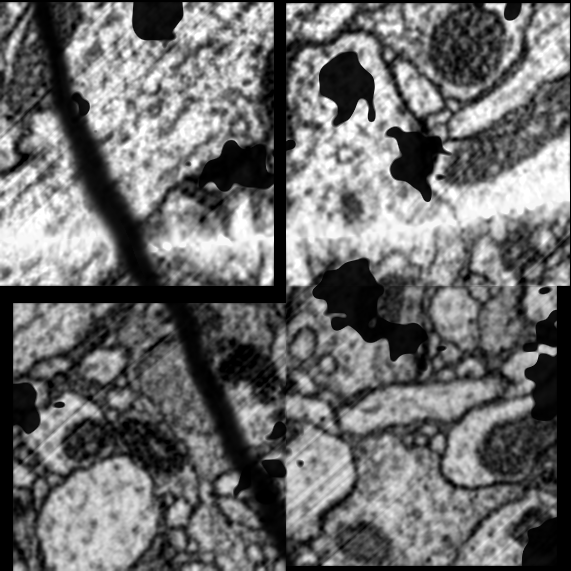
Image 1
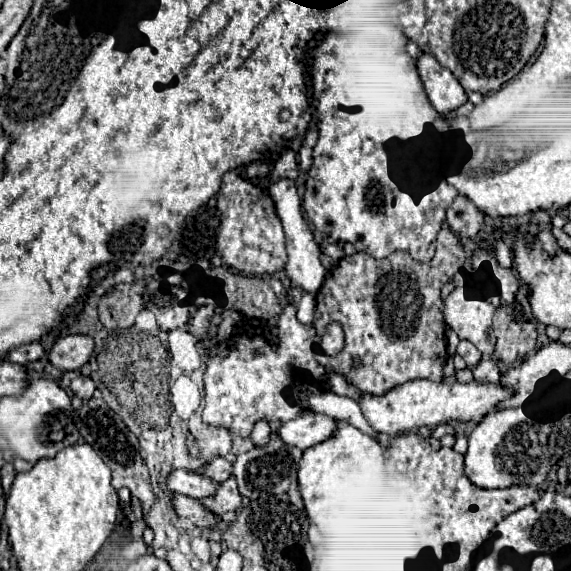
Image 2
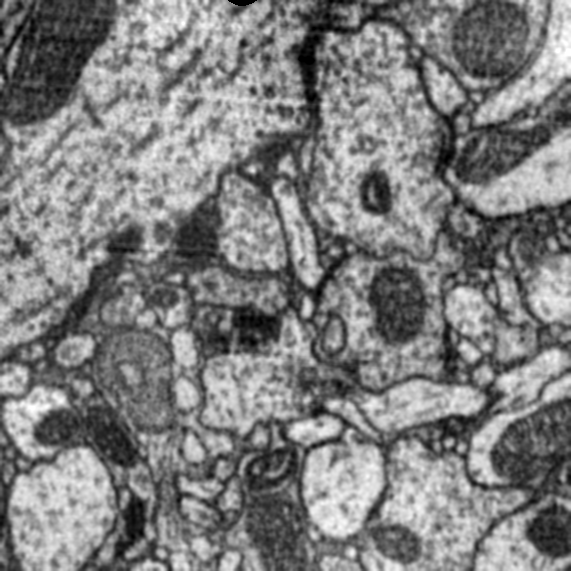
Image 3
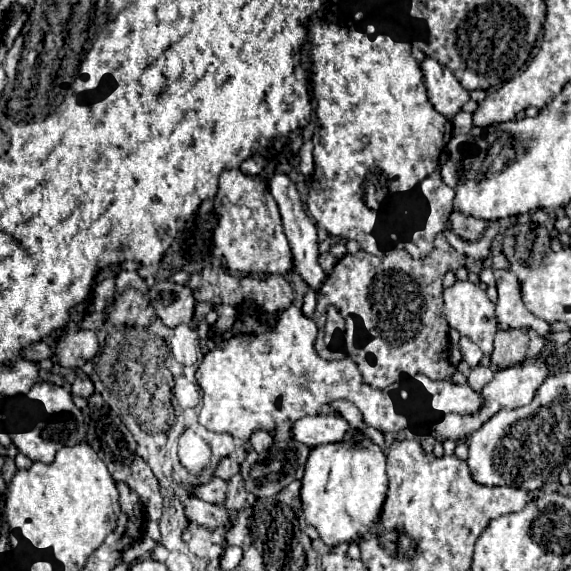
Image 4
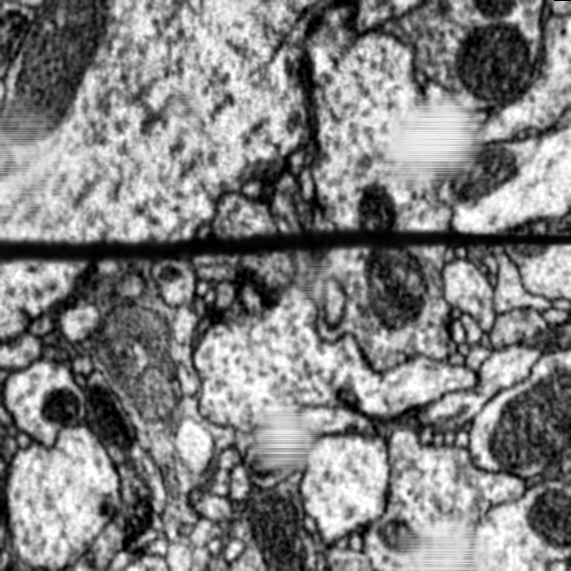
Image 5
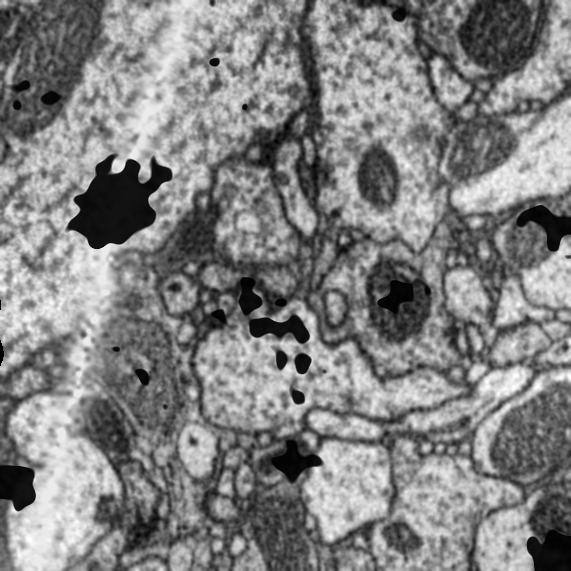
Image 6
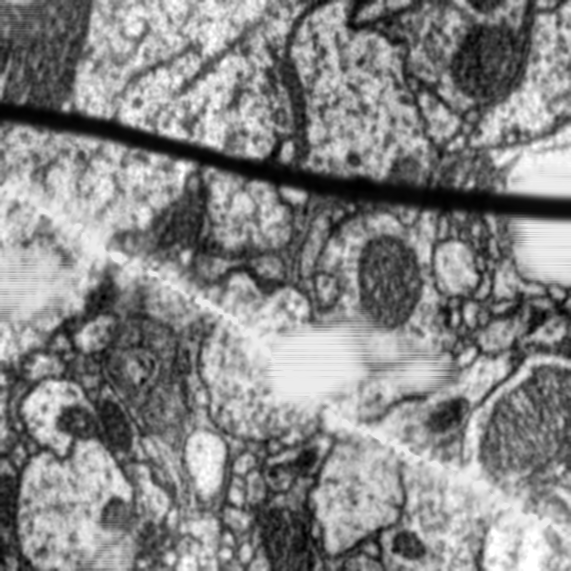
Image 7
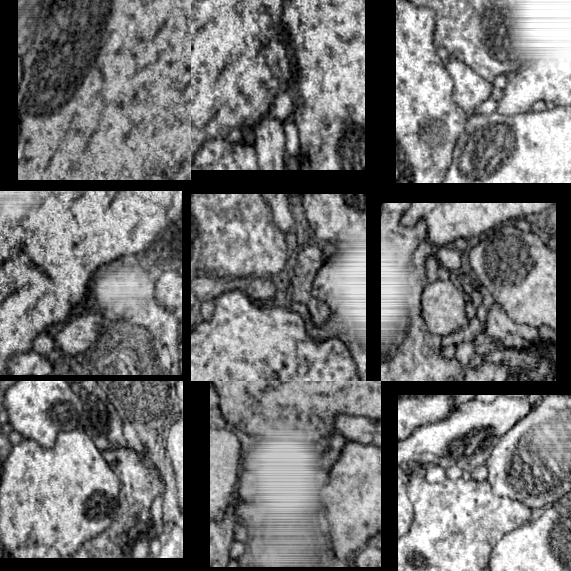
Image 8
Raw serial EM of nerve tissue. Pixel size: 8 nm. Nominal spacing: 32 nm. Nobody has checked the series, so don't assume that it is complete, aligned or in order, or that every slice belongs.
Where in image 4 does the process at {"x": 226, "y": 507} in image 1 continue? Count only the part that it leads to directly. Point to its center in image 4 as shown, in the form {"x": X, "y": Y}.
{"x": 213, "y": 516}

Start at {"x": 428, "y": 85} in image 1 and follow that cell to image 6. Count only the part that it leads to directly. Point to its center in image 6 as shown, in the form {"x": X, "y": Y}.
{"x": 452, "y": 91}

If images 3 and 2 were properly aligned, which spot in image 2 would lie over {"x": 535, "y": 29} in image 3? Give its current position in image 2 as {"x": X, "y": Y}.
{"x": 535, "y": 29}

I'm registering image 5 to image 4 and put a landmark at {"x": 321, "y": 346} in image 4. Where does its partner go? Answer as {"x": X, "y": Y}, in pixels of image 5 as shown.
{"x": 321, "y": 330}

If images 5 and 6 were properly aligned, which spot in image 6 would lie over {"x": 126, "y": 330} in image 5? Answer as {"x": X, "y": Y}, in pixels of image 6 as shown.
{"x": 127, "y": 343}

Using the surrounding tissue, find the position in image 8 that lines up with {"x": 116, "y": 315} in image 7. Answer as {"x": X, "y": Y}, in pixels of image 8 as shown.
{"x": 97, "y": 319}

